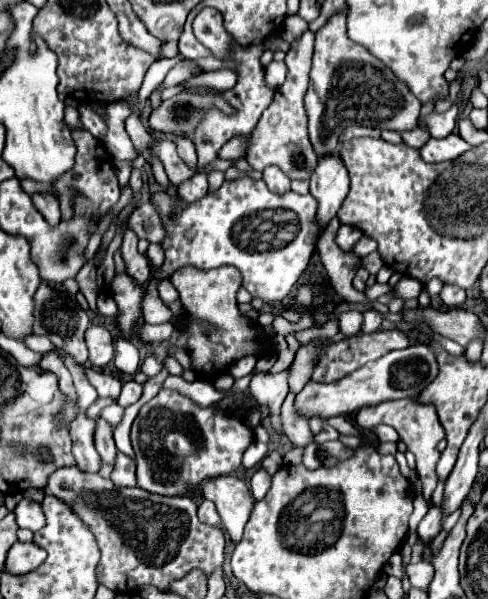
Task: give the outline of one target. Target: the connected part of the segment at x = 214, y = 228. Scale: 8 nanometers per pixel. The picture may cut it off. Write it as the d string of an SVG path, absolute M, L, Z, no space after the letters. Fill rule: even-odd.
M241 178L235 182L225 182L217 192L207 194L205 198L201 198L193 204L187 204L183 210L179 210L179 214L175 218L169 218L173 202L165 192L157 192L151 198L151 202L157 204L157 210L163 218L163 226L167 230L167 238L161 244L165 250L165 262L147 284L147 288L149 288L149 300L145 300L145 322L147 324L163 324L163 322L171 320L169 312L165 312L165 304L159 300L159 294L155 288L157 288L157 280L169 278L171 272L175 272L181 266L195 266L199 270L235 266L243 276L243 288L253 298L261 298L267 304L281 302L285 296L289 296L289 292L297 284L301 272L309 264L309 258L315 250L315 242L319 236L319 228L315 222L317 202L313 200L311 194L299 196L295 192L289 192L289 194L279 196L279 194L273 194L263 180L255 180L255 178Z

